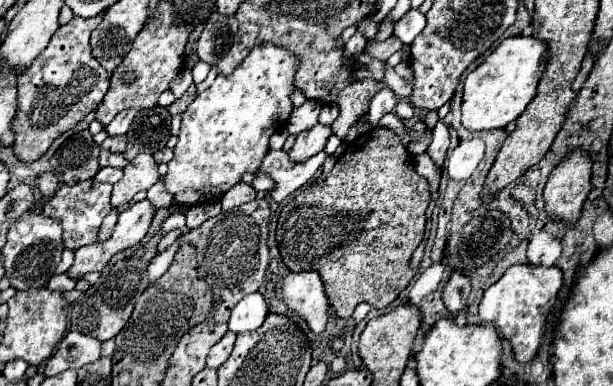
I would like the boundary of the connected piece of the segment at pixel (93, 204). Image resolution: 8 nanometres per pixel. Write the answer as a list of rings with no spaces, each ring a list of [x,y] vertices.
[[[85,180],[73,186],[61,186],[53,198],[47,200],[43,206],[45,216],[55,216],[61,220],[63,226],[63,244],[69,250],[77,250],[85,244],[93,244],[97,240],[97,230],[103,222],[103,218],[111,212],[111,186],[101,184],[97,180]]]

